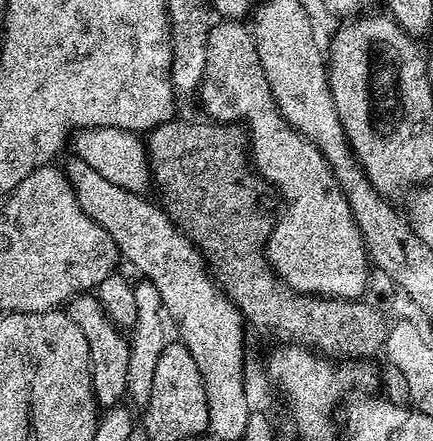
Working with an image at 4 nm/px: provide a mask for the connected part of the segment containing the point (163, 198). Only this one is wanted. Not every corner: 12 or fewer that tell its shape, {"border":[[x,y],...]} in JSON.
{"border":[[236,123],[146,137],[154,189],[245,322],[372,359],[367,300],[293,293]]}

